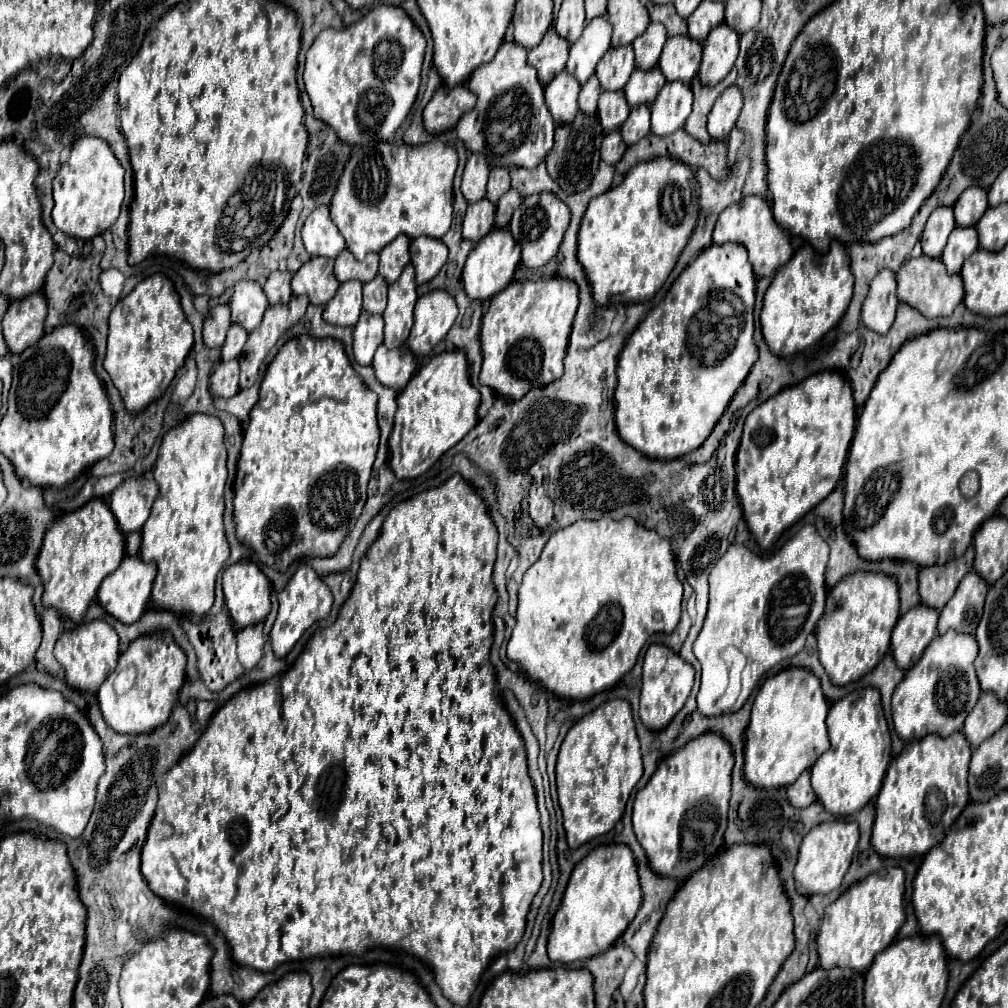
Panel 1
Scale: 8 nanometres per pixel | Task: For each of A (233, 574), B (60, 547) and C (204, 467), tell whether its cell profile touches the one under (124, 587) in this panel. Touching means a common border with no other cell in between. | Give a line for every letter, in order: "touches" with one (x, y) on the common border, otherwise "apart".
A: apart
B: touches (108, 575)
C: touches (154, 579)

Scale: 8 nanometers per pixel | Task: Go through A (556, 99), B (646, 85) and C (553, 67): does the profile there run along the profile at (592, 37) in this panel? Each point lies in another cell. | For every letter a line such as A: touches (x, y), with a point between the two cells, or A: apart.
A: touches (573, 76)
B: apart
C: touches (568, 56)

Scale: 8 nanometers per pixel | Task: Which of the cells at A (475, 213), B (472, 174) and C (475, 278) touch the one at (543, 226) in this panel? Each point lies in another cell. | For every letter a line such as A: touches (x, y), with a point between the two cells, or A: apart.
A: apart
B: apart
C: touches (518, 244)

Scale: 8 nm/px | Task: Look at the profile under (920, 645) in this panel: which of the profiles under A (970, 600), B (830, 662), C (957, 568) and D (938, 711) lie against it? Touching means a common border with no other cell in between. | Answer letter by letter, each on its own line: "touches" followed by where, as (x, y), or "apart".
A: touches (937, 622)
B: touches (891, 633)
C: touches (930, 606)
D: touches (922, 655)

